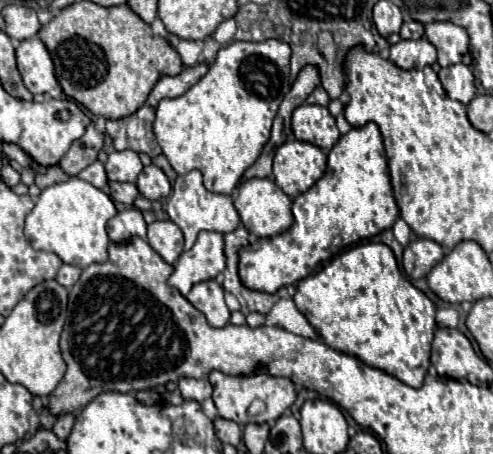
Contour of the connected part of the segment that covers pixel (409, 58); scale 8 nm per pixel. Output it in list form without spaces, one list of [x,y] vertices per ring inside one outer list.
[[[426,39],[418,41],[398,41],[390,47],[390,61],[400,69],[424,69],[436,61],[436,47]]]

